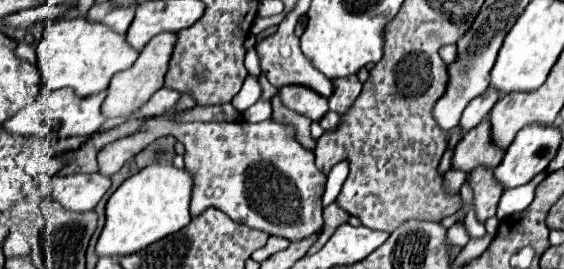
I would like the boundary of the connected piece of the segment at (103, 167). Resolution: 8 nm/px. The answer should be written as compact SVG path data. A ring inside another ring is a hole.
M182 96L182 100L178 102L178 108L174 108L172 112L146 122L146 126L132 136L126 136L122 140L106 144L98 152L98 172L104 176L112 176L132 156L138 154L138 146L148 146L156 138L172 135L186 146L186 154L184 154L186 170L190 172L192 182L194 182L192 200L190 200L192 218L200 216L206 208L218 208L224 214L228 214L234 222L242 222L242 224L262 230L270 236L284 236L288 240L300 240L302 236L310 236L320 230L320 226L322 226L322 194L324 194L324 186L326 186L326 176L322 172L318 172L318 168L314 164L314 152L304 148L300 142L296 142L292 126L284 126L284 124L278 124L272 120L266 120L260 124L250 124L250 122L178 124L178 122L172 122L172 114L176 110L188 110L192 106L196 106L192 96Z

